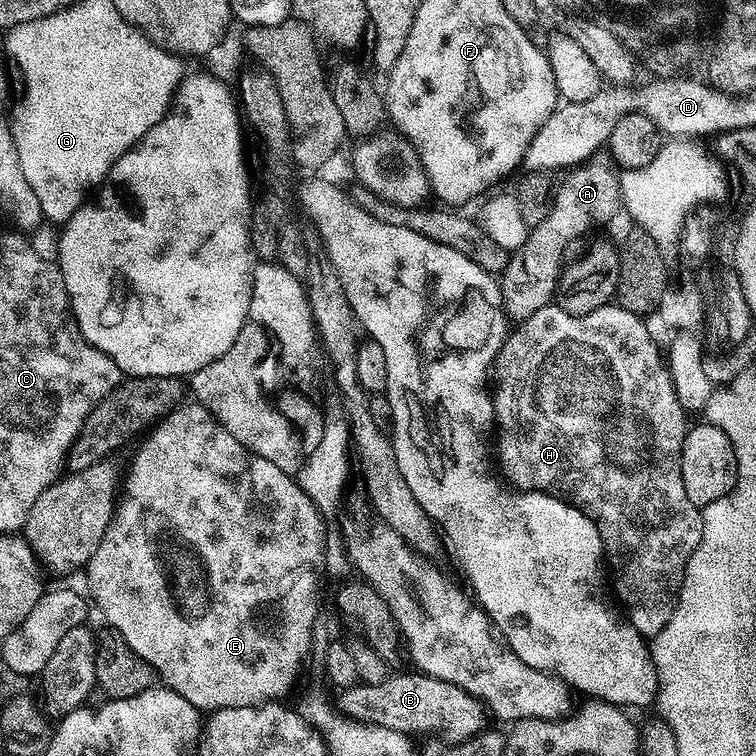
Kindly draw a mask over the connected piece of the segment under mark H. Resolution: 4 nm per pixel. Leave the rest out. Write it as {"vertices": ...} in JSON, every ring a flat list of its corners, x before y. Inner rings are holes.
{"vertices":[[555,302,550,303,542,310,530,314,530,318,519,321,505,336,504,345,500,347,494,361,496,388,494,384,491,397,494,417,494,460,498,465,499,475,516,490,555,490,557,493,567,494,571,503,596,521,604,543,604,555,610,569,610,584,614,589,615,599,617,596,628,607,627,619,639,630,640,635,651,638,664,629,666,622,670,622,674,614,688,560,702,538,704,517,701,509,697,508,694,502,690,502,690,498,686,498,686,486,682,486,680,455,686,431,686,413,676,397,672,376,667,370,662,351,656,345,653,333,648,333,644,323,641,317,635,316,633,312,627,312,615,302,603,304,598,310,585,316,571,316]]}

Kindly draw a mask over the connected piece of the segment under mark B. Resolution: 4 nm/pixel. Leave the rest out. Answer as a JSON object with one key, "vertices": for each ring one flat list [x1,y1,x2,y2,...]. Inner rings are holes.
{"vertices":[[419,671,389,674,384,682,370,685,358,682,352,688,339,693,339,709,365,724,386,726,395,732,437,732,449,744,461,744,478,733,485,731,486,708,466,690,450,682,442,682,433,676,425,676]]}

